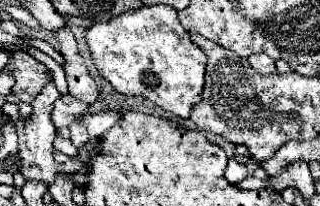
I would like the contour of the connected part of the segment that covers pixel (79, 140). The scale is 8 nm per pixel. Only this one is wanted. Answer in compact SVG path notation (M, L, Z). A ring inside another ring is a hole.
M73 122L73 124L69 126L69 130L71 130L71 142L73 142L77 148L89 142L89 134L87 134L87 130L85 130L85 126L83 126L81 122Z

